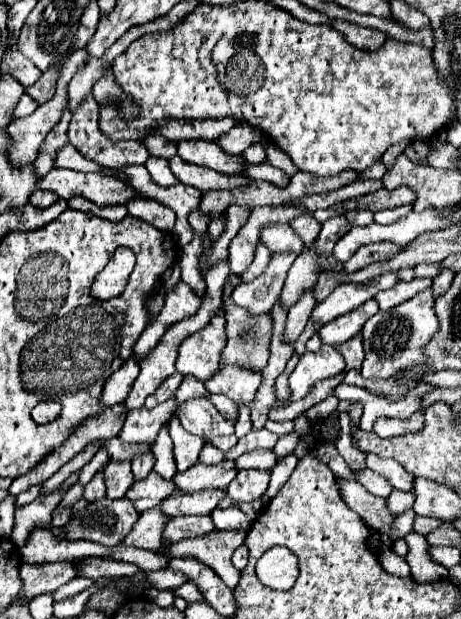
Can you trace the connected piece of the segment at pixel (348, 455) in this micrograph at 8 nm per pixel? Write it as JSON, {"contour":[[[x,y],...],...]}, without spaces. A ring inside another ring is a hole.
{"contour":[[[340,413],[339,424],[341,430],[334,445],[352,471],[361,471],[365,468],[366,454],[352,445],[350,418],[347,413]]]}

